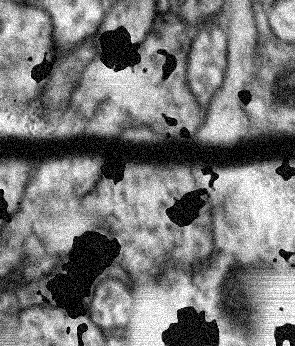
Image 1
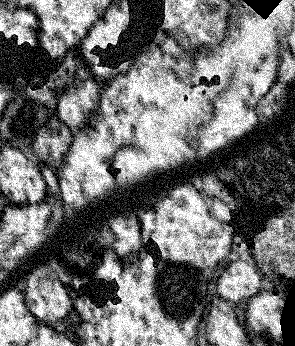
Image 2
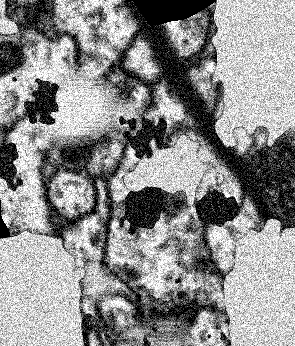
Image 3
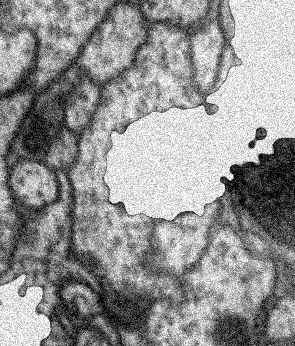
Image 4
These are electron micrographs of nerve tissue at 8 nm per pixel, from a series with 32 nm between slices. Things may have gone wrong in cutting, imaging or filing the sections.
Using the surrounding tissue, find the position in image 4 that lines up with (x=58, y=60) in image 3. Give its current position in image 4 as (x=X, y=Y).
(x=18, y=52)

